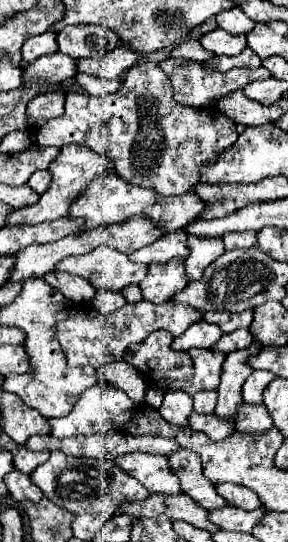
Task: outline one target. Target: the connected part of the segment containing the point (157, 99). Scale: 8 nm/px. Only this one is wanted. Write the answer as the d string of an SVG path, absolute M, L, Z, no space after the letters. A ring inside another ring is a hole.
M157 62L135 64L127 72L123 88L111 96L67 92L65 114L51 118L37 130L41 146L87 144L91 150L109 156L125 182L153 188L161 196L189 192L199 182L199 168L215 162L225 148L235 144L235 138L235 122L223 116L223 112L177 104L169 76Z

